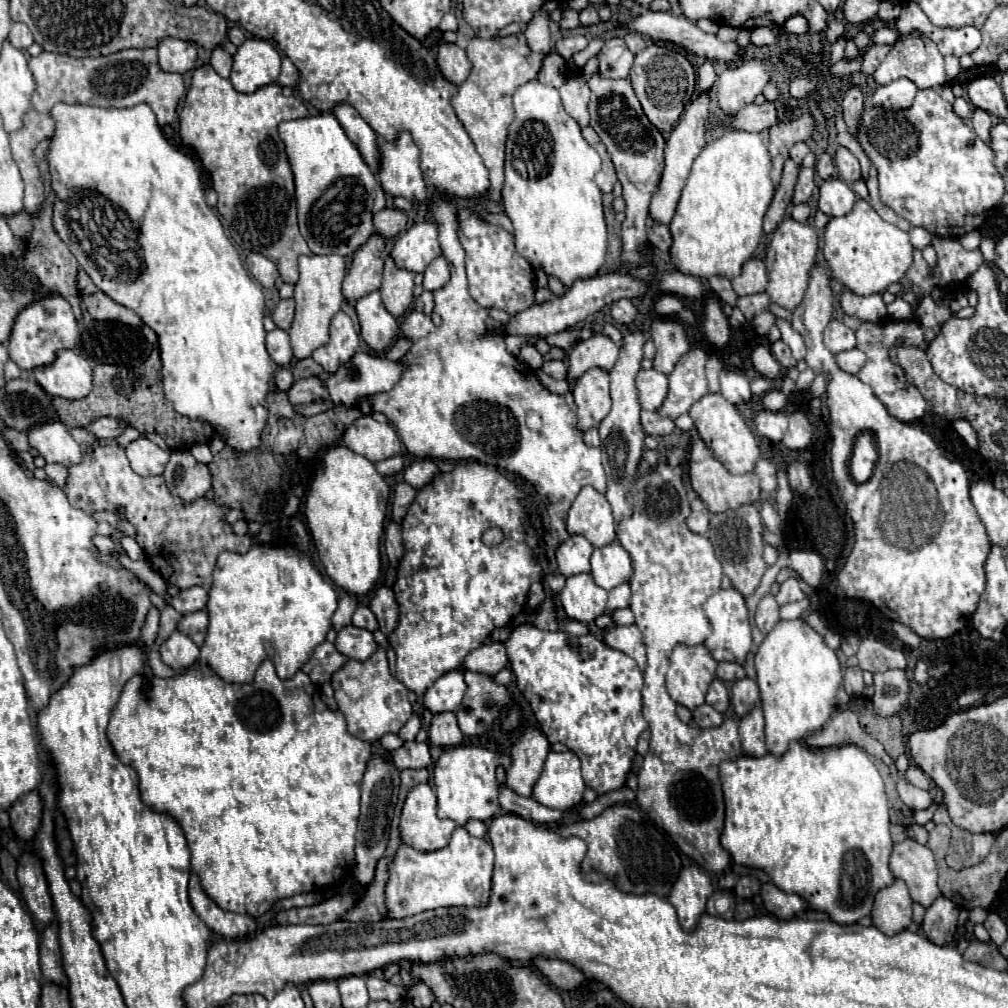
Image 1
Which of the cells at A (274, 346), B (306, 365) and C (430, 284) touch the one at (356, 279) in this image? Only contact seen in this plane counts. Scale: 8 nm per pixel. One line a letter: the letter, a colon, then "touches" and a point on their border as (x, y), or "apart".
A: apart
B: apart
C: apart

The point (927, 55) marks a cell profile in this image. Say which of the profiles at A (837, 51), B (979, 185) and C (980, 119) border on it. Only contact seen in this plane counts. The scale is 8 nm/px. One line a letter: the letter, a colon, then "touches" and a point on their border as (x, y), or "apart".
A: apart
B: touches (929, 88)
C: apart

